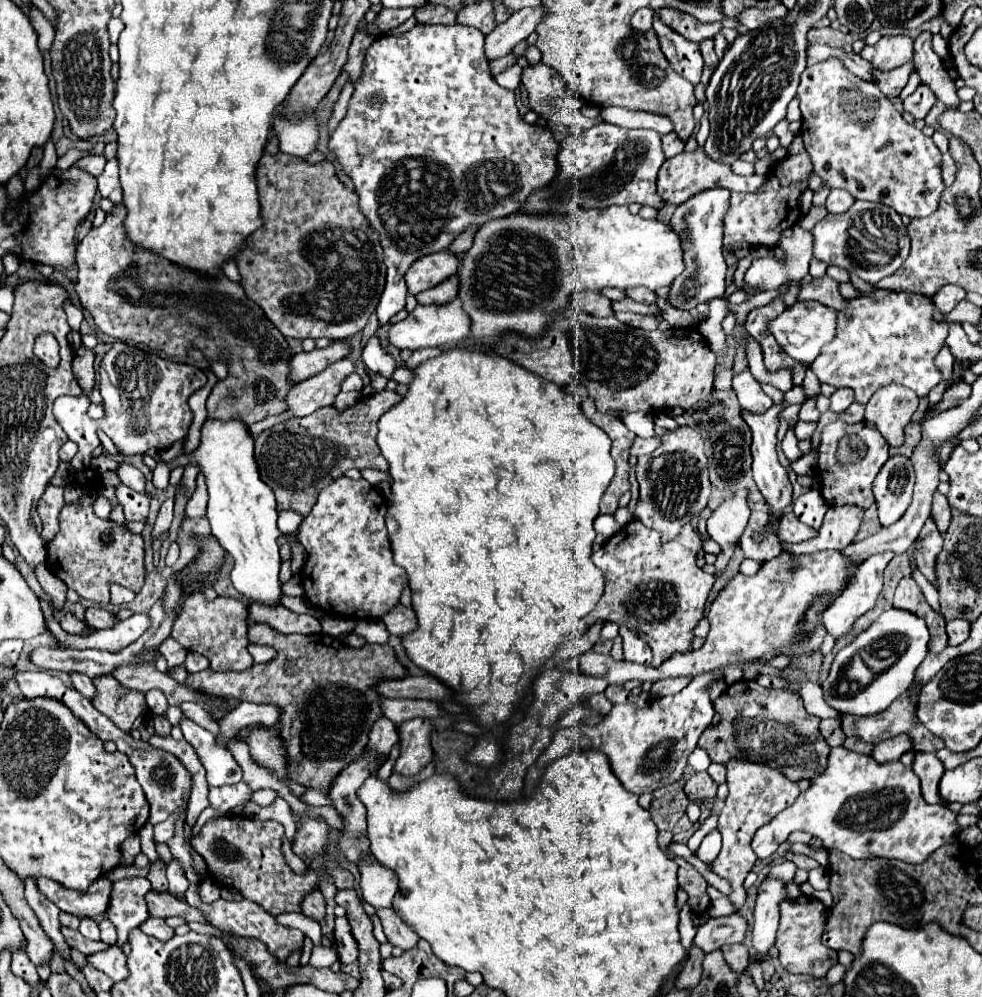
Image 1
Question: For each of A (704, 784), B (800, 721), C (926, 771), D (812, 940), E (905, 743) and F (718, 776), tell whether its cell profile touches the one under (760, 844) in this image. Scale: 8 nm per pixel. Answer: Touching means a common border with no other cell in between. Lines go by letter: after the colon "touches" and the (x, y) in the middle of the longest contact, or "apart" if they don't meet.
A: apart
B: touches (826, 765)
C: touches (921, 790)
D: apart
E: touches (883, 763)
F: apart

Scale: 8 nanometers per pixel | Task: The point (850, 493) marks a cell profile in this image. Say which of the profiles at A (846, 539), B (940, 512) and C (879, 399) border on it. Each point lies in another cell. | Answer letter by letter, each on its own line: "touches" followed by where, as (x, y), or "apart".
A: touches (849, 504)
B: apart
C: touches (882, 436)

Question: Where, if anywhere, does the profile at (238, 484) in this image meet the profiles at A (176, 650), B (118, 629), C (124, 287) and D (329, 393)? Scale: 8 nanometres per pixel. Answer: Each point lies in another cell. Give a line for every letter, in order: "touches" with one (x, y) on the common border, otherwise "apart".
A: apart
B: apart
C: touches (229, 420)
D: touches (249, 432)

